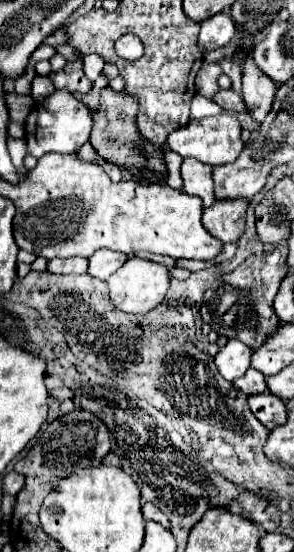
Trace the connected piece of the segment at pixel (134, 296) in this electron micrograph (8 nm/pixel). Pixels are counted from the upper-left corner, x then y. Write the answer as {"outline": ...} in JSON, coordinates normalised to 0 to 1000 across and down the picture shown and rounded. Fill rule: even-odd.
{"outline":[[[439,467],[371,507],[371,536],[391,558],[446,569],[500,569],[554,547],[575,525],[575,489],[493,467]]]}

